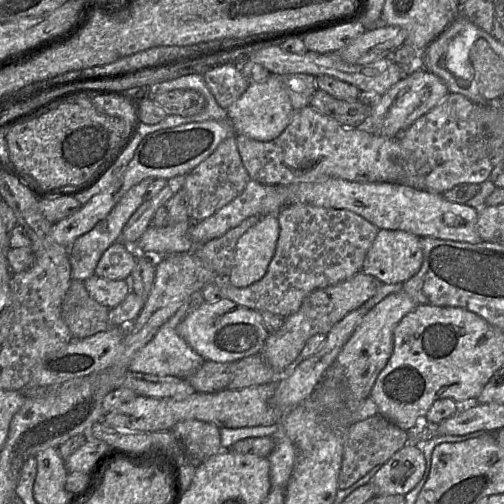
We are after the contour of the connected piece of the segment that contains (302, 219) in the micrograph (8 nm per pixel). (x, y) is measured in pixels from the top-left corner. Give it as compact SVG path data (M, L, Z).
M292 203L274 215L279 221L280 232L275 254L265 275L244 288L235 287L221 278L213 284L219 286L223 298L284 318L297 312L312 291L335 285L361 271L379 231L375 225L347 209Z

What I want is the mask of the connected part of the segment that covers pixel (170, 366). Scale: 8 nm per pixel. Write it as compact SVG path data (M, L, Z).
M202 290L193 292L174 315L159 328L155 336L145 347L133 356L128 365L128 370L131 372L158 376L170 375L180 378L186 378L193 374L205 362L205 359L195 352L186 341L178 335L176 328L190 313L205 302Z

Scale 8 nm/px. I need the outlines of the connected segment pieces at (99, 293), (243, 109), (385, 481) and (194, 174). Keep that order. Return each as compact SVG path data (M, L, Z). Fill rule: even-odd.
M94 274L83 282L91 298L109 309L119 305L131 292L130 277L108 280Z
M270 75L265 82L250 83L246 91L228 107L228 119L236 135L244 135L258 141L271 141L288 126L293 116L293 107L280 76Z
M406 443L394 453L380 469L373 475L368 483L374 488L374 496L403 495L416 487L425 471L425 459L422 452L414 444Z
M232 135L223 140L211 155L186 174L183 188L189 197L190 219L193 222L207 219L240 195L249 180L250 177L242 162L235 136Z

